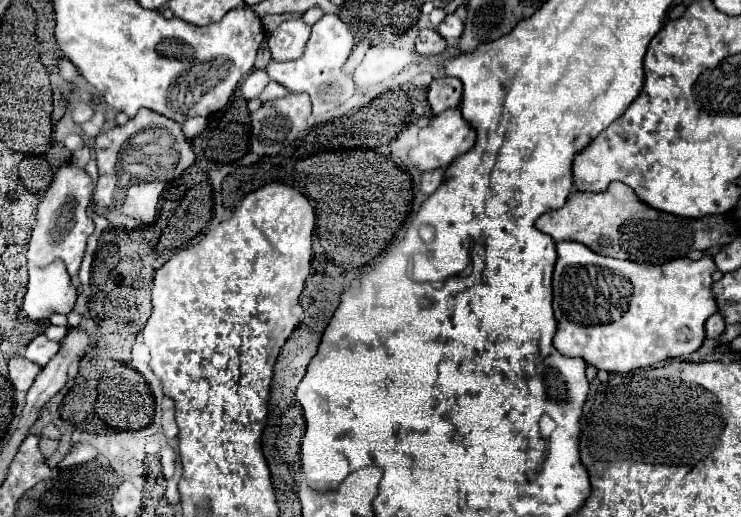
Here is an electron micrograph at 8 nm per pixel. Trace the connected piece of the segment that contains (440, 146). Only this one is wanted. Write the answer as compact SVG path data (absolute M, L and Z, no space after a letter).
M455 108L455 110L445 110L441 112L439 116L435 116L429 126L421 128L419 130L419 142L415 148L411 148L409 152L409 158L413 162L413 166L421 172L427 172L427 170L445 170L455 158L459 158L461 154L465 154L467 150L471 150L475 144L475 132L473 128L463 120L461 112Z

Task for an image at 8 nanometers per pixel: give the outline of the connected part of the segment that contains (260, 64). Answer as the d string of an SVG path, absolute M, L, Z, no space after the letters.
M267 31L264 32L265 32L265 39L262 42L261 46L259 47L255 64L254 64L255 69L265 69L271 60L270 50L267 45L269 33Z

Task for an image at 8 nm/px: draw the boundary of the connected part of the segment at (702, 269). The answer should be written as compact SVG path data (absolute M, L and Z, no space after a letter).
M557 242L557 256L553 272L553 310L559 328L553 346L563 356L579 356L587 364L607 372L629 372L667 358L689 356L705 340L703 324L717 312L711 292L711 272L715 270L711 256L703 256L701 260L677 258L661 266L641 266L595 254L585 244L577 242Z

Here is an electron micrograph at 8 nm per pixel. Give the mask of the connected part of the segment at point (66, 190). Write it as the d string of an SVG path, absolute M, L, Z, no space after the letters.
M61 166L53 176L53 182L47 186L43 200L37 210L37 224L31 236L31 258L29 264L37 268L45 268L55 260L63 260L69 276L77 276L85 250L87 238L93 234L95 224L87 216L87 206L93 194L91 180L85 170L77 166Z

